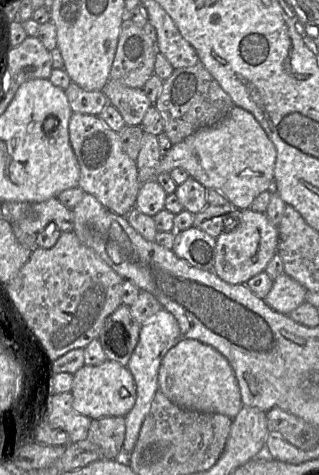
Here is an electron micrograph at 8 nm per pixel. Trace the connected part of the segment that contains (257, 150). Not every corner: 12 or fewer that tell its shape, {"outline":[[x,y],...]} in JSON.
{"outline":[[247,110],[174,144],[182,168],[240,210],[274,190],[276,149]]}

